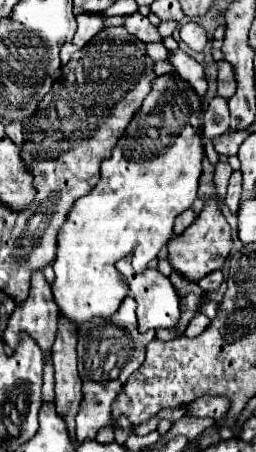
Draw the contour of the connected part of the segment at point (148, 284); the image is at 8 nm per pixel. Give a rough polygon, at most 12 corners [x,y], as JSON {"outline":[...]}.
{"outline":[[118,262],[138,302],[138,328],[174,328],[180,298],[170,278],[154,268],[134,272]]}

